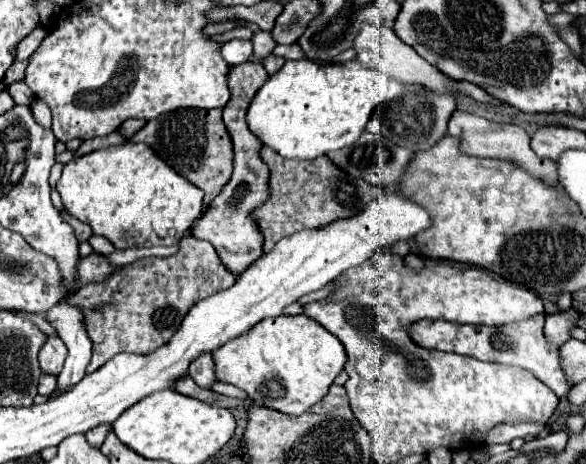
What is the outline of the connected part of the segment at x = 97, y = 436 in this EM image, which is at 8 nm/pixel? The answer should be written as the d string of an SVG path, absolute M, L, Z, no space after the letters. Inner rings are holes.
M99 425L93 428L93 431L89 431L85 437L87 437L87 441L91 443L91 445L97 445L97 447L101 447L101 443L105 441L105 437L107 437L107 433L111 431L111 425Z

